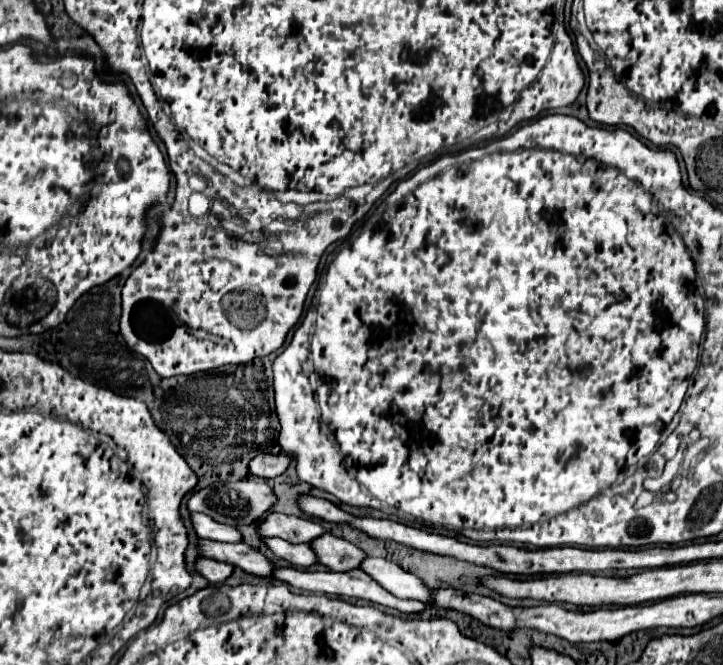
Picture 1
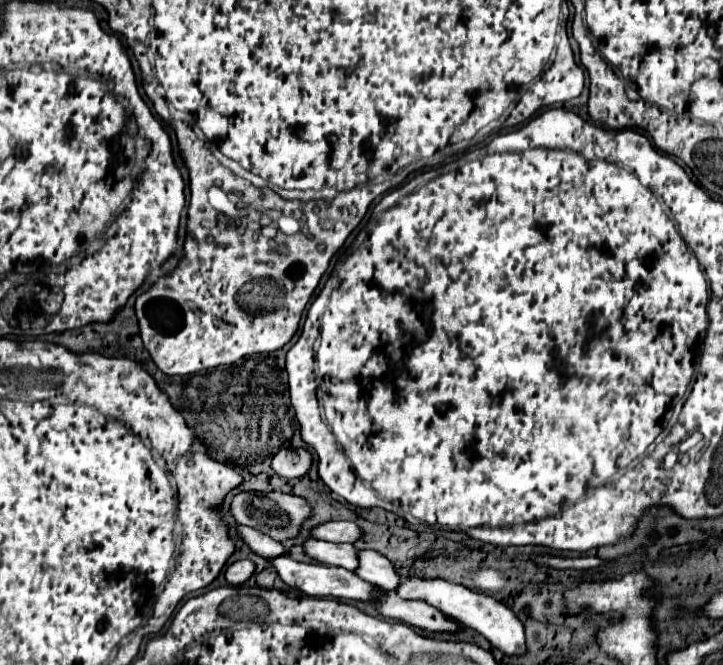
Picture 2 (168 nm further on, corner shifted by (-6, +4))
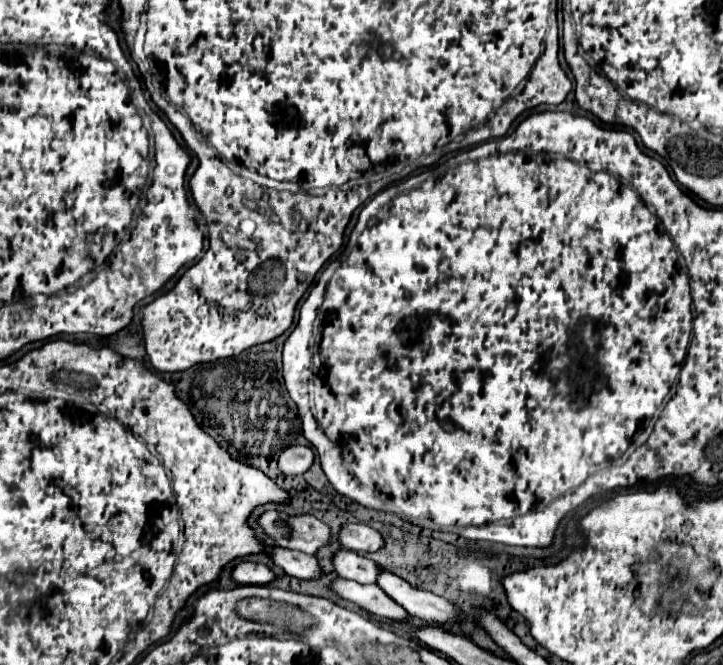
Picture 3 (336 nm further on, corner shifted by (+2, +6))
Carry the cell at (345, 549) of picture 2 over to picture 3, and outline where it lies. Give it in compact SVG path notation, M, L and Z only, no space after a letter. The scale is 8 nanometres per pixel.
M340 548L340 550L334 554L332 564L334 564L334 570L336 570L342 578L356 580L356 582L362 582L362 584L372 584L372 582L376 582L376 576L378 576L376 564L374 564L372 560L368 560L366 556L360 556L358 552Z

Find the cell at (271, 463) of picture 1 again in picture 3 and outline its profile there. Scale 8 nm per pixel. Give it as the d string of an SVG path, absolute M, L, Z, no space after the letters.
M288 446L278 458L278 468L282 474L304 474L312 466L314 454L308 446Z

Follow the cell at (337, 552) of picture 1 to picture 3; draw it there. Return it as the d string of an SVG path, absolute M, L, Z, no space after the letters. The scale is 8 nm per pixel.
M384 568L378 572L376 582L408 614L418 616L428 624L446 624L452 618L460 618L456 608L448 600L444 600L432 592L414 588L404 578L400 578L400 576L384 570Z

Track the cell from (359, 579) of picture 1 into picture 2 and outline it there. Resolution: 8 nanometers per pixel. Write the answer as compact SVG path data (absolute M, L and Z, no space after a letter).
M384 590L384 602L380 606L374 606L382 616L400 620L408 626L420 628L426 634L438 634L438 632L450 632L450 634L460 634L464 632L464 626L458 624L456 620L444 616L438 612L434 606L422 600L402 600L394 592Z

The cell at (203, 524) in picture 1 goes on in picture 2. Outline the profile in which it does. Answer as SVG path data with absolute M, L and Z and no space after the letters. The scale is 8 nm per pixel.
M238 526L238 532L244 538L244 542L250 546L250 550L254 550L256 554L260 554L264 558L286 556L286 548L280 542L262 534L260 530L254 530L254 528L248 528L248 526Z

